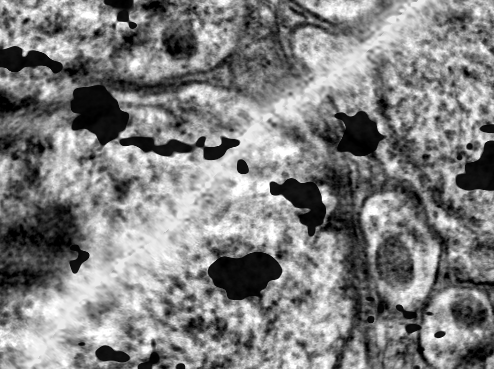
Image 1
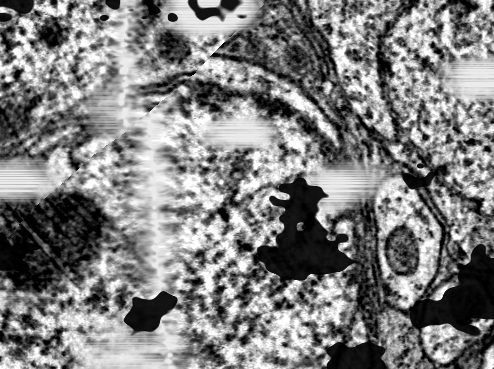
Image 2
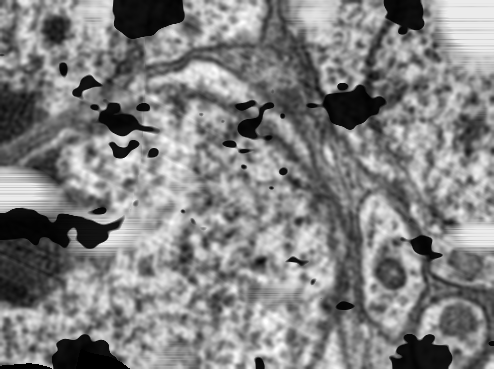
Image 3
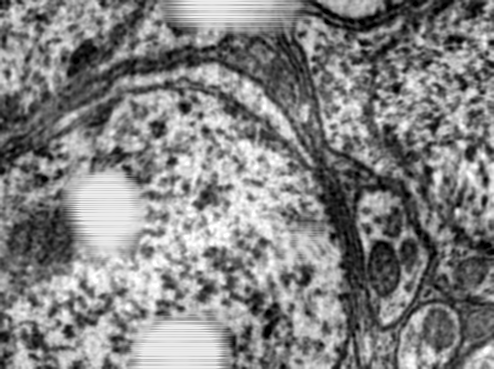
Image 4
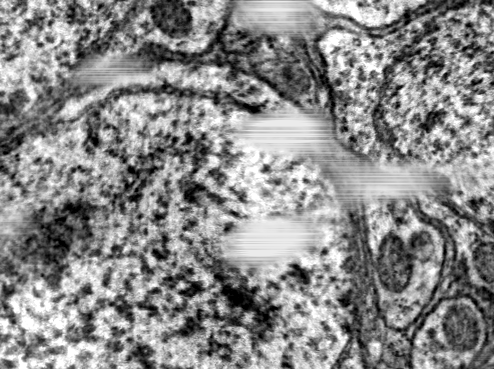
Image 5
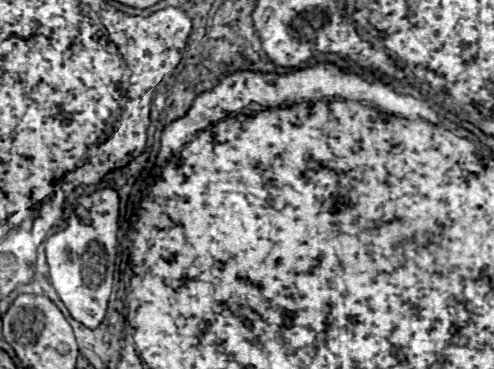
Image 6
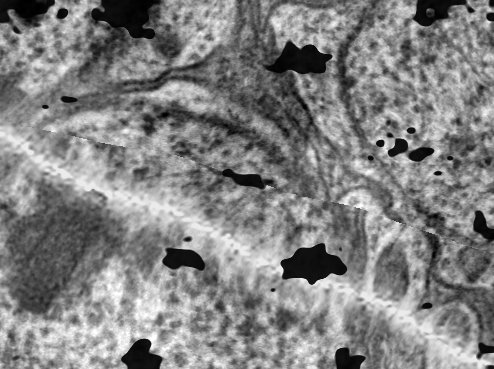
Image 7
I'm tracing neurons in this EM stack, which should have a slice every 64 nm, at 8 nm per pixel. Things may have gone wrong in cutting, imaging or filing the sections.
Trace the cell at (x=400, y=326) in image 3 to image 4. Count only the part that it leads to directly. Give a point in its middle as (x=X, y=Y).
(x=382, y=220)

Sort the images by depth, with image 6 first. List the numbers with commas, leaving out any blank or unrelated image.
6, 5, 4, 1, 2, 7, 3

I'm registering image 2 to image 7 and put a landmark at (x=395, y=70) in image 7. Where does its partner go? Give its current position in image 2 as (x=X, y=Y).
(x=426, y=53)

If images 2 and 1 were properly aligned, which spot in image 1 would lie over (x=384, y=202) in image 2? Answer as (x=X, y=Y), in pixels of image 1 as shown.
(x=372, y=219)

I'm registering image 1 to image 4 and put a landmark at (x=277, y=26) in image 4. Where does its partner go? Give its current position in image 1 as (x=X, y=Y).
(x=278, y=42)

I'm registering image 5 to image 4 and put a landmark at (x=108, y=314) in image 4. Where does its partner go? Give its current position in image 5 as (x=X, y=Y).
(x=102, y=313)

